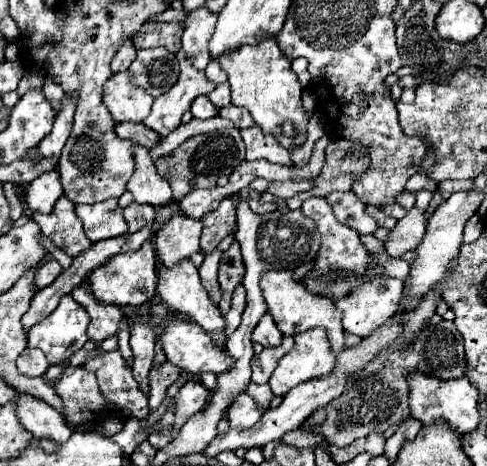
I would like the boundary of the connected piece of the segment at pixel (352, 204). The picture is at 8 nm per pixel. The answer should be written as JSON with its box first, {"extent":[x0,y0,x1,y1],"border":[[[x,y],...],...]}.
{"extent":[325,191,377,235],"border":[[[335,191],[333,195],[327,195],[325,201],[331,205],[337,221],[355,229],[357,233],[365,235],[377,229],[377,223],[373,217],[365,215],[365,205],[353,191]]]}

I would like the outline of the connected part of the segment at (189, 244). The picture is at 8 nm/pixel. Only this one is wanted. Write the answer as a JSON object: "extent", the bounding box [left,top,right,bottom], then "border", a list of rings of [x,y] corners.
{"extent":[155,201,201,267],"border":[[[169,201],[163,207],[171,207],[173,211],[171,217],[161,225],[161,237],[155,237],[155,247],[163,265],[171,267],[179,259],[191,257],[191,253],[201,251],[201,221],[187,217],[175,201]]]}

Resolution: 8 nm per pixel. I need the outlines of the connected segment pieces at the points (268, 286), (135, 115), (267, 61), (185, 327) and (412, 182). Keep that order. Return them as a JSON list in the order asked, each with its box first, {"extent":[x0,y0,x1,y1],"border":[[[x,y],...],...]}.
[{"extent":[261,269,345,357],"border":[[[287,269],[265,271],[265,275],[261,275],[261,289],[263,289],[263,297],[265,297],[265,303],[267,303],[269,315],[275,319],[275,323],[277,323],[277,327],[283,335],[297,335],[301,331],[307,331],[311,327],[321,325],[321,327],[327,329],[327,337],[331,341],[333,355],[337,357],[345,349],[343,327],[341,327],[341,311],[337,311],[333,299],[307,291],[307,287],[303,283],[293,279],[293,271],[287,271]]]},{"extent":[103,73,153,123],"border":[[[117,73],[105,83],[103,103],[117,123],[141,123],[153,105],[153,97],[129,83],[129,73]]]},{"extent":[215,37,307,135],"border":[[[265,37],[255,45],[243,45],[233,53],[215,57],[215,61],[219,61],[221,69],[225,69],[229,75],[233,105],[247,107],[255,123],[263,129],[263,133],[273,133],[275,127],[287,119],[293,123],[299,135],[307,133],[307,117],[305,109],[301,107],[303,87],[291,69],[291,59],[281,53],[275,37]]]},{"extent":[161,321,233,375],"border":[[[193,321],[165,323],[161,343],[167,359],[191,375],[207,371],[219,375],[233,365],[231,355],[227,355],[225,349],[215,347],[211,337]]]},{"extent":[407,173,437,193],"border":[[[417,173],[417,175],[413,175],[413,177],[407,181],[407,191],[409,191],[409,193],[417,193],[417,191],[421,191],[421,189],[427,189],[427,191],[435,193],[435,191],[437,191],[437,183],[435,183],[427,173]]]}]

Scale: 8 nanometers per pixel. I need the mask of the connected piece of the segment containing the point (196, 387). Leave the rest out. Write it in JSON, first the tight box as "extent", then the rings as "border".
{"extent":[169,381,209,437],"border":[[[187,381],[181,389],[179,395],[175,397],[177,401],[177,411],[175,411],[175,425],[169,431],[173,437],[177,437],[179,427],[185,423],[185,419],[189,419],[191,415],[195,415],[197,411],[201,411],[207,405],[209,399],[209,391],[199,383],[199,381]]]}

